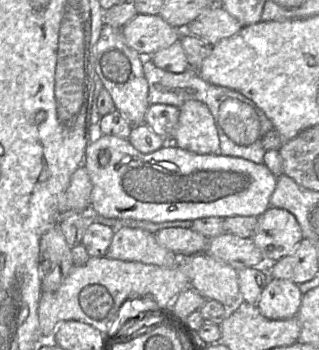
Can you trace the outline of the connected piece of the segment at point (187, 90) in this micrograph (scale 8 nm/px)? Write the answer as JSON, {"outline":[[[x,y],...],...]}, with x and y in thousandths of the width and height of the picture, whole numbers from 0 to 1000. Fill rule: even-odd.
{"outline":[[[455,163],[448,166],[448,203],[464,234],[470,300],[520,297],[564,309],[592,286],[636,291],[671,337],[690,403],[690,440],[828,469],[834,429],[821,414],[821,400],[834,380],[856,369],[856,354],[790,286],[737,257],[643,231],[608,194],[592,194],[571,209],[542,209],[495,194],[470,163]]]}

